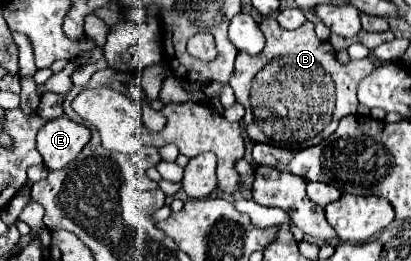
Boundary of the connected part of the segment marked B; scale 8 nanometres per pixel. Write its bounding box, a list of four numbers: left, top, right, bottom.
[229,16,373,150]

